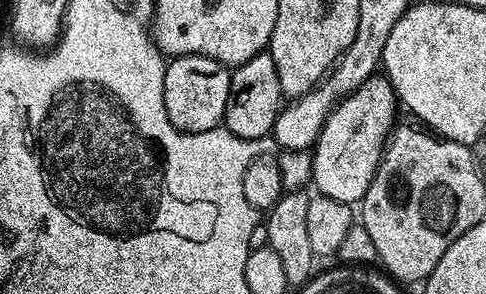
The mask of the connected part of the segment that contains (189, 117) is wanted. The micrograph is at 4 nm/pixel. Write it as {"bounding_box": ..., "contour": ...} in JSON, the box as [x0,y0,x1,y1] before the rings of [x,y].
{"bounding_box":[164,55,231,133],"contour":[[[180,55],[167,62],[164,73],[164,109],[168,109],[168,117],[177,131],[204,133],[219,126],[225,120],[230,92],[230,72],[231,68],[207,55]]]}

